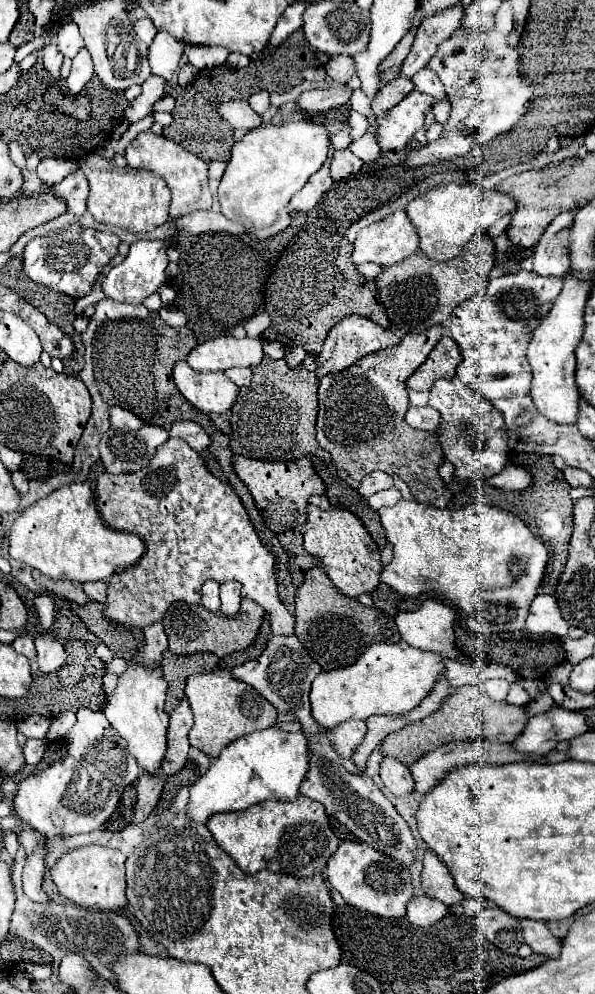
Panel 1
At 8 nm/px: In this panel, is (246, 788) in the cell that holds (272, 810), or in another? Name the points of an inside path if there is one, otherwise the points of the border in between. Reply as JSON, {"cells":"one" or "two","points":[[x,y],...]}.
{"cells":"two","points":[[206,824],[211,815],[247,809],[251,805],[261,804],[266,800],[291,802],[295,801],[300,794]]}

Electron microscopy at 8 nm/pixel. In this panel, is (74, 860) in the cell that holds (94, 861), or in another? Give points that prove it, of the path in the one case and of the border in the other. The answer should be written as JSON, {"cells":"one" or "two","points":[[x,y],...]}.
{"cells":"one","points":[[86,853]]}

